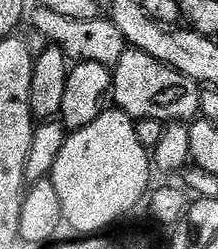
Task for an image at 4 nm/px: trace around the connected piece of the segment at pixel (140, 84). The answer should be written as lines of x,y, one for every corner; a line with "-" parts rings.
126,48
126,51
114,66
112,72
112,100
116,108
128,114
132,120
143,120
145,118
157,119
166,124
184,124
198,118
200,114
200,99
202,90
200,84
183,76
175,69
153,59
151,55
145,55
140,49

